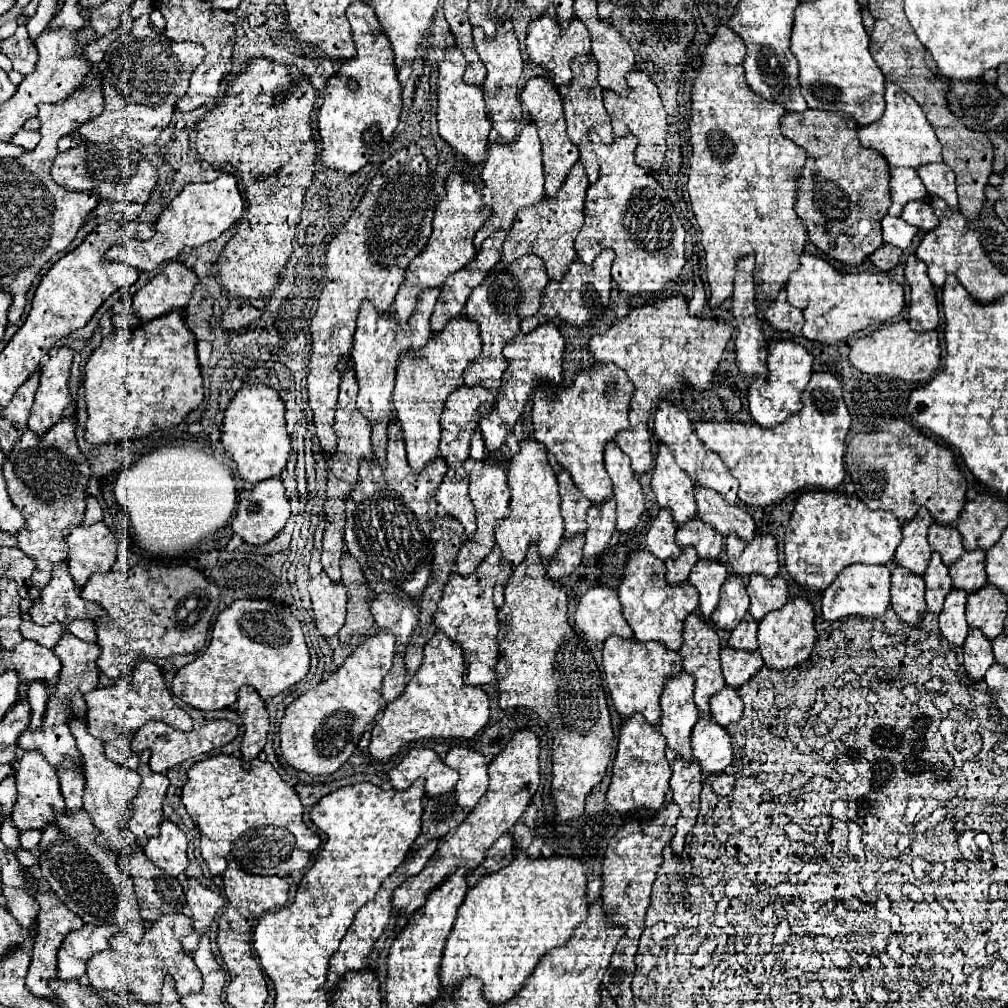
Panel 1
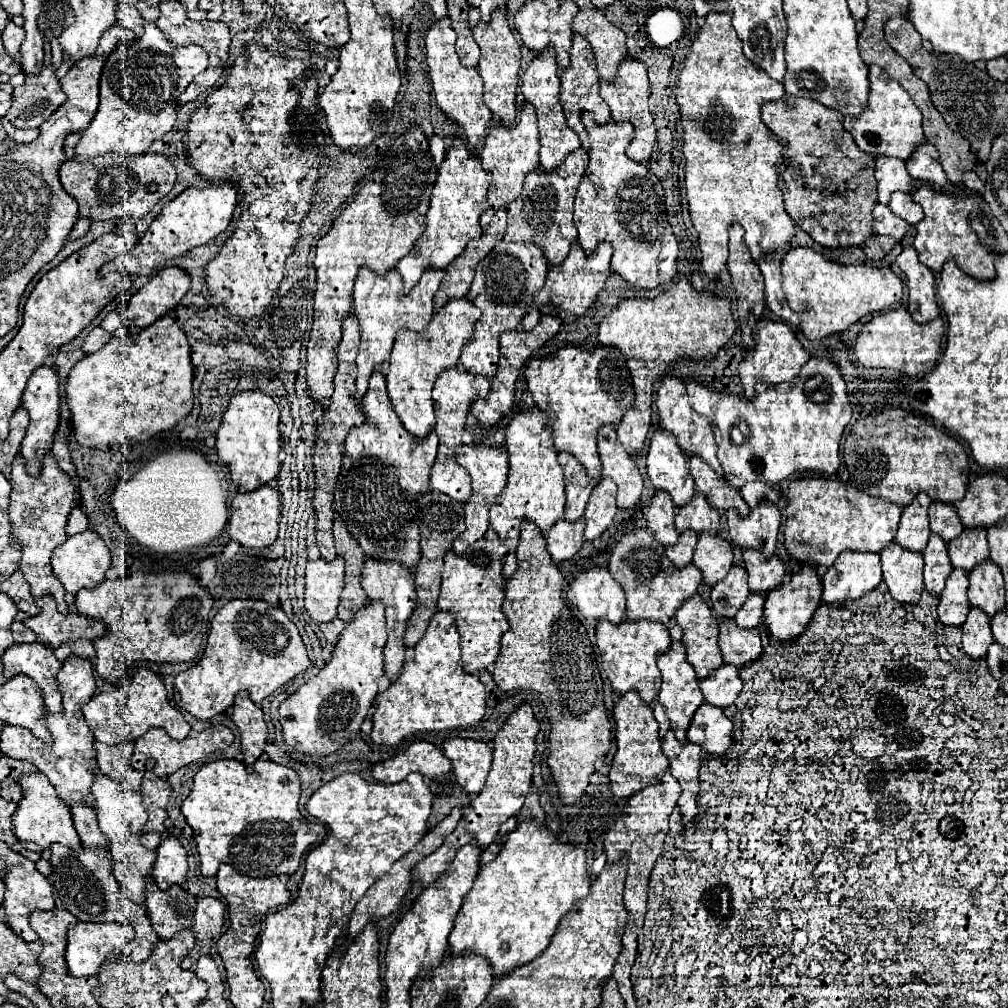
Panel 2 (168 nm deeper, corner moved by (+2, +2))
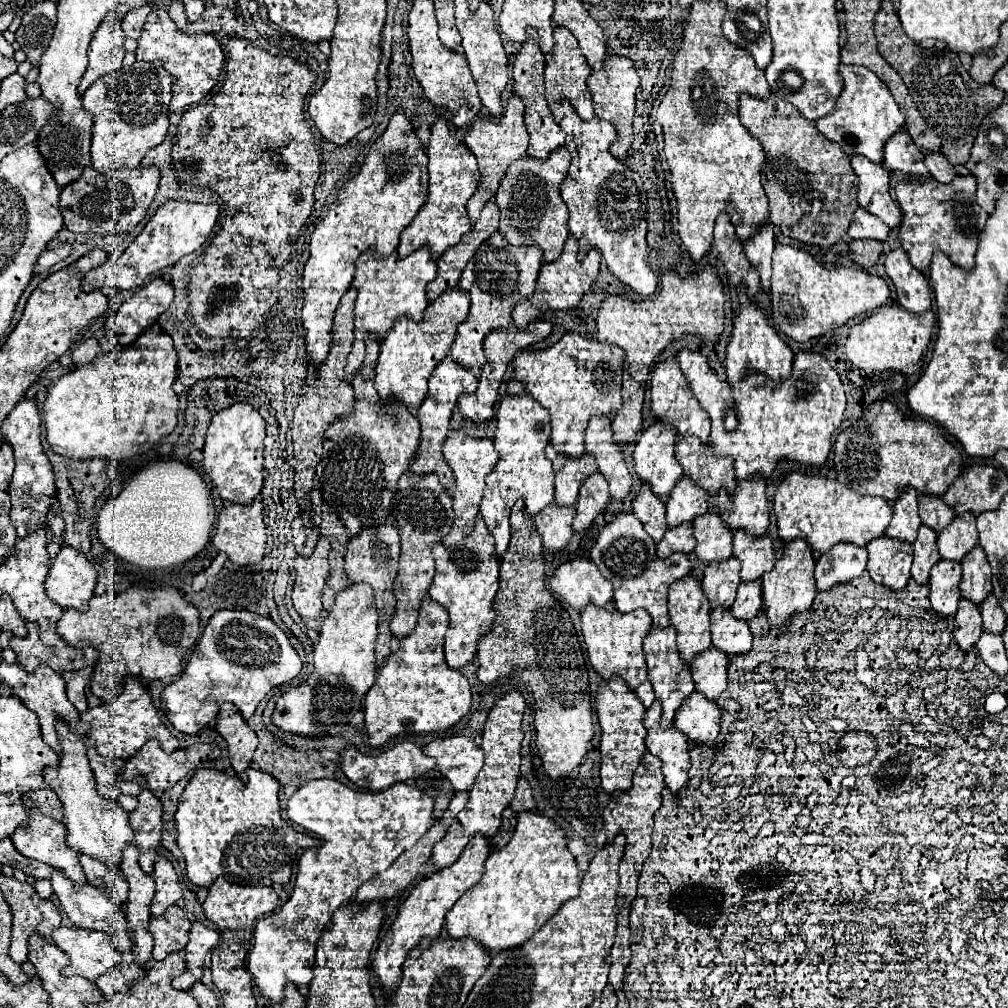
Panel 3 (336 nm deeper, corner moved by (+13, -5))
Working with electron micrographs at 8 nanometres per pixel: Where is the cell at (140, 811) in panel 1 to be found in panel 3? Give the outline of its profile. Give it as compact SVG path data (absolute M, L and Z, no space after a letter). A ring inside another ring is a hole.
M143 788L143 792L137 796L139 806L135 808L135 812L129 814L129 824L135 832L135 844L141 850L139 852L139 866L143 868L145 874L153 872L153 864L157 862L157 846L161 840L161 830L163 830L163 822L161 822L161 814L163 814L163 806L159 802L159 798Z

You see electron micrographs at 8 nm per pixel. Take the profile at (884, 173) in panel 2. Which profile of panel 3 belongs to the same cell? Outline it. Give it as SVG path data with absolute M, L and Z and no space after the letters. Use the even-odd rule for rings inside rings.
M851 156L851 166L859 178L859 206L867 206L869 198L875 192L887 192L889 190L889 174L883 166L869 162L867 158L861 156Z

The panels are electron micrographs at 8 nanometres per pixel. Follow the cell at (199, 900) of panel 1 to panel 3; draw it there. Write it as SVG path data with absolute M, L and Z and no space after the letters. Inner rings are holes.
M195 922L189 934L189 944L185 948L185 962L189 974L193 974L193 984L201 982L203 976L203 962L207 954L217 946L219 932L203 926L201 922Z

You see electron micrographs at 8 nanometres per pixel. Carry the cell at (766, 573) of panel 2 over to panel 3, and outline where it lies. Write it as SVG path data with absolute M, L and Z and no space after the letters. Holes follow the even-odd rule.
M737 530L733 540L733 556L741 560L741 580L757 580L775 566L773 538L769 534L749 538L745 530Z

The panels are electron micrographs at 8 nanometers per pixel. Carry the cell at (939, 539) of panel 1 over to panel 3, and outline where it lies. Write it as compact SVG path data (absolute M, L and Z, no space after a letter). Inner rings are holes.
M921 494L919 496L919 516L925 526L933 528L935 532L941 532L955 518L955 510L947 506L939 496Z

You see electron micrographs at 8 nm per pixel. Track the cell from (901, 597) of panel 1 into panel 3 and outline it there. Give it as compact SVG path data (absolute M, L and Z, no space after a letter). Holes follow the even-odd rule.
M883 534L881 538L873 538L873 542L869 542L867 552L867 570L877 584L893 590L905 588L907 580L911 578L909 570L913 562L913 544Z

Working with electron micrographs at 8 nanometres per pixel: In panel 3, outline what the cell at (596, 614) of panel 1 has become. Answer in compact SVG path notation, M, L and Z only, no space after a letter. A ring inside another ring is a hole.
M573 558L563 562L553 572L549 582L553 594L577 610L589 602L595 606L607 606L613 600L611 582L601 576L589 558Z

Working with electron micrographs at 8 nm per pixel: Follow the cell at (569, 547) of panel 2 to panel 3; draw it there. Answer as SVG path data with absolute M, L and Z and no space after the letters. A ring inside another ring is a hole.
M551 502L545 506L533 520L537 530L543 536L543 546L547 550L561 550L567 546L571 534L573 534L573 518L575 508L571 506L557 506L557 502Z

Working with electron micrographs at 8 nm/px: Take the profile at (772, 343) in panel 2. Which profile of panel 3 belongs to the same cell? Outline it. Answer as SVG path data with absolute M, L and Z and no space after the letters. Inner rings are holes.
M745 300L745 304L741 306L741 310L735 316L735 322L733 322L733 332L731 332L731 338L729 338L729 344L727 344L727 360L725 360L727 380L731 384L737 384L745 376L747 366L761 372L761 374L767 374L775 382L789 378L791 366L793 366L791 348L779 338L775 328L769 326L765 312L753 300Z

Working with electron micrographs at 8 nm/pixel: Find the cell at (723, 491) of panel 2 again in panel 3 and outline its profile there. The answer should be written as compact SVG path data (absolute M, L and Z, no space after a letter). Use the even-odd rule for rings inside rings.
M693 436L679 438L675 446L675 456L681 462L685 474L691 476L693 482L705 488L709 494L719 492L723 480L729 492L735 490L737 478L733 474L733 458L713 454L711 444L703 444L699 438Z

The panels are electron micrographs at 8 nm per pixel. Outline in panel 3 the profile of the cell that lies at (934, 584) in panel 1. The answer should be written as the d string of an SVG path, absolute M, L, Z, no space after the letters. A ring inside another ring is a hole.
M921 526L917 540L913 542L913 566L911 566L911 578L917 584L929 582L929 572L933 564L941 560L937 550L937 534L929 526Z

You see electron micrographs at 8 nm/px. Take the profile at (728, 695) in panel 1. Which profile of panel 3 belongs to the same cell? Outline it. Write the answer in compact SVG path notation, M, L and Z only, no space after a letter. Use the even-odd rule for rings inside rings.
M713 648L693 658L689 666L695 680L695 690L705 694L709 700L717 700L727 688L727 662L727 654L721 654L721 650Z

